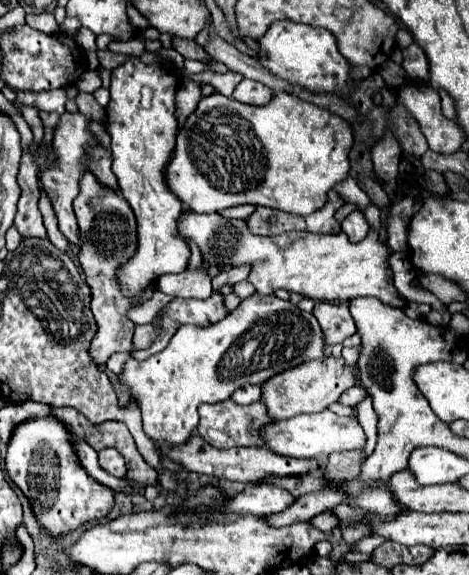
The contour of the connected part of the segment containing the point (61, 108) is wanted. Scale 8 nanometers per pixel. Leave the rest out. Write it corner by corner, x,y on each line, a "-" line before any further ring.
53,89
53,91
41,91
41,93
25,93
25,91
17,91
19,101
23,101
25,105
35,105
37,109
43,111
55,111
59,115
65,113
65,103
67,103
67,89

